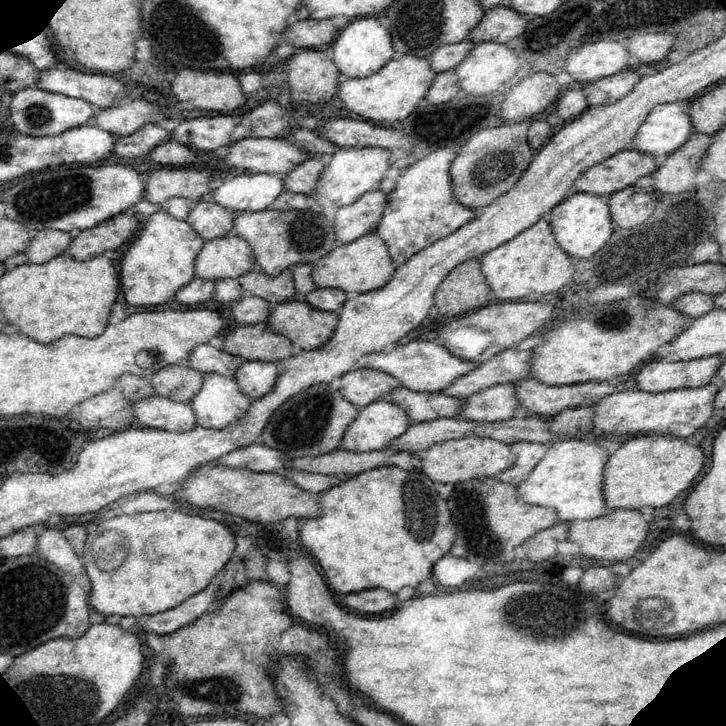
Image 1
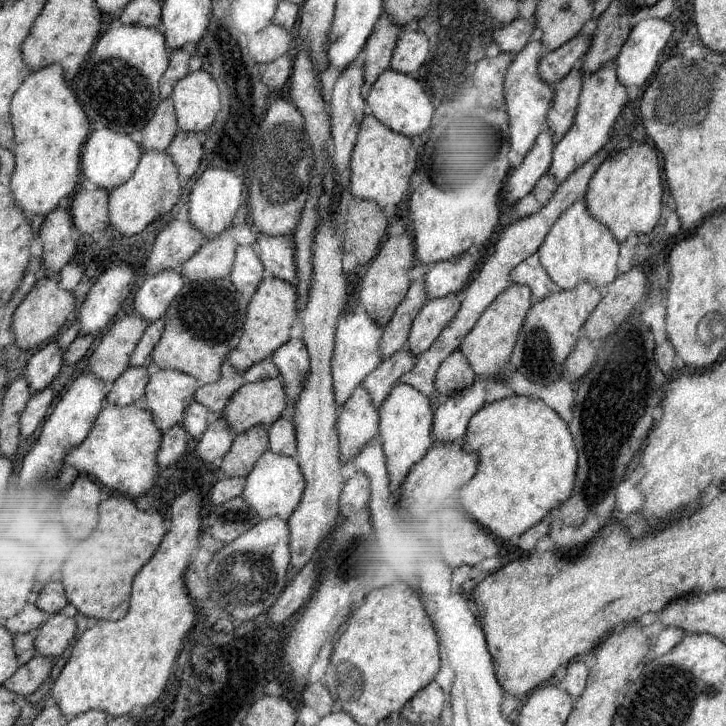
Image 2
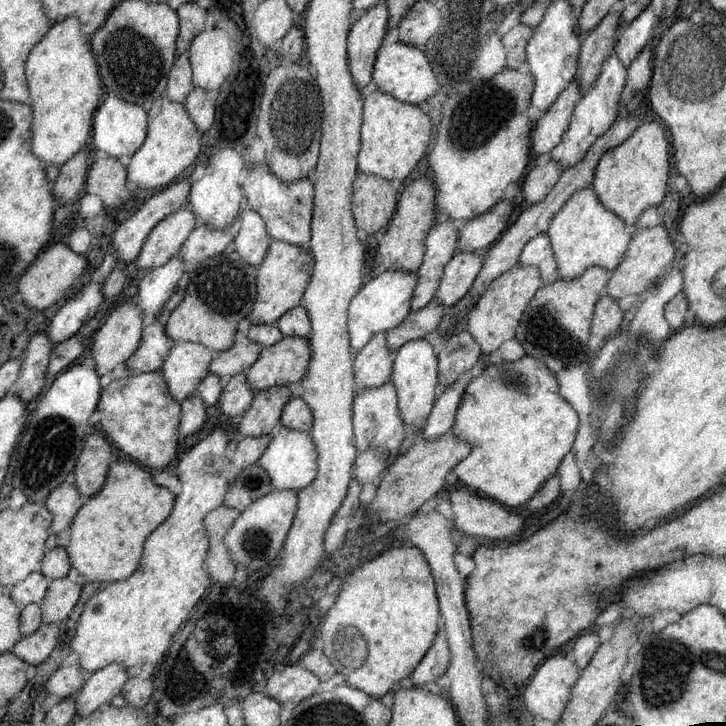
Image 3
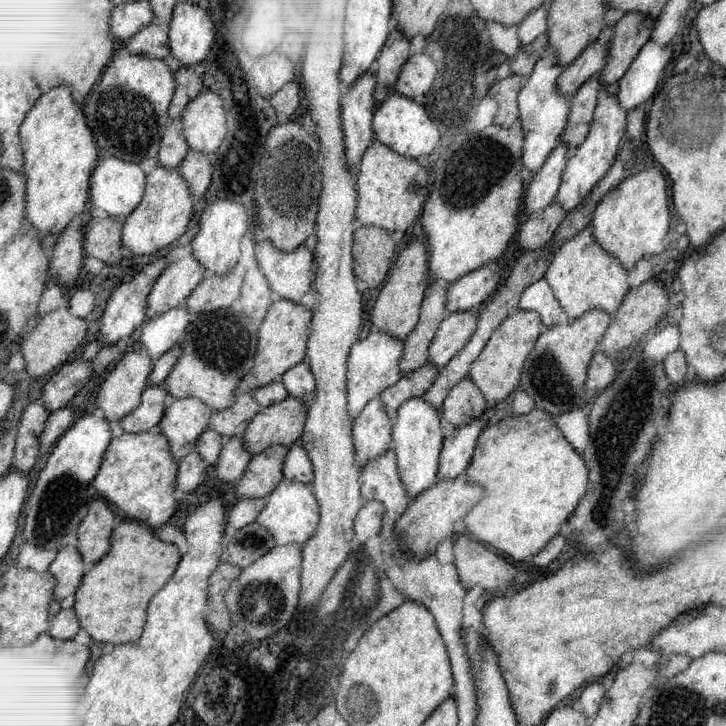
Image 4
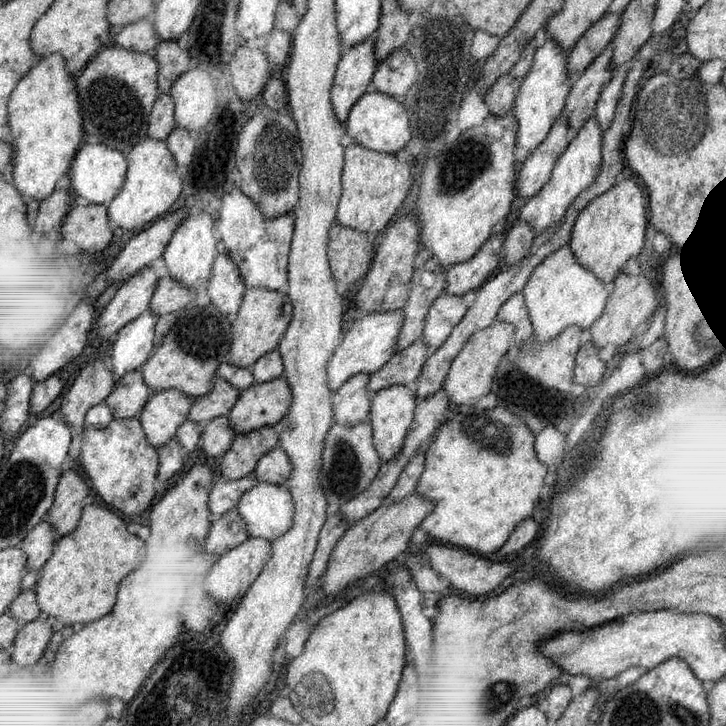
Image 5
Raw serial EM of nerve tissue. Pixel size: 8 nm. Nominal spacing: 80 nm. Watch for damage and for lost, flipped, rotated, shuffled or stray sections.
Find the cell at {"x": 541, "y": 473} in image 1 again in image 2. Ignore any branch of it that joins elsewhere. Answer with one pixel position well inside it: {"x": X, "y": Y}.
{"x": 579, "y": 249}

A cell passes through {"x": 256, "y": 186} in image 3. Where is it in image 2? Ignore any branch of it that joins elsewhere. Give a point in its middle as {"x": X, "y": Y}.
{"x": 278, "y": 253}

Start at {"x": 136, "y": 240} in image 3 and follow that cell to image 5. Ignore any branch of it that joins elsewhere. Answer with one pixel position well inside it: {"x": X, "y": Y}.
{"x": 145, "y": 247}

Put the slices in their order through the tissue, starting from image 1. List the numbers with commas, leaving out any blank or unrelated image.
1, 5, 3, 4, 2

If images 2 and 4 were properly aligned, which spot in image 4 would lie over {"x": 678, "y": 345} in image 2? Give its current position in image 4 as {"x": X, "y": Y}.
{"x": 685, "y": 364}

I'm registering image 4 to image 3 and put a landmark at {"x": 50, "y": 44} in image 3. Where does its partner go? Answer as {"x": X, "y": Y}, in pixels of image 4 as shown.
{"x": 49, "y": 104}

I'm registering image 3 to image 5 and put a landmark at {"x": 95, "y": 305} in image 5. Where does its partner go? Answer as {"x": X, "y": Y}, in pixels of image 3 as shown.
{"x": 121, "y": 260}

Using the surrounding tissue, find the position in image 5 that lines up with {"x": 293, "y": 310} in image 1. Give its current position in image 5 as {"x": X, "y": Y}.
{"x": 253, "y": 397}

